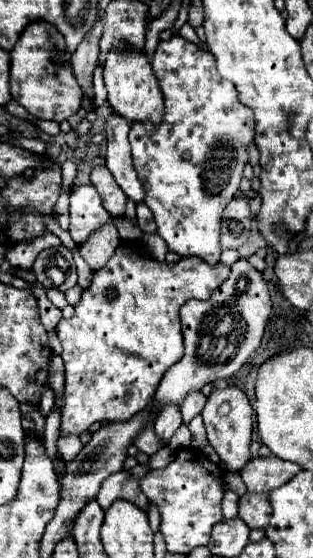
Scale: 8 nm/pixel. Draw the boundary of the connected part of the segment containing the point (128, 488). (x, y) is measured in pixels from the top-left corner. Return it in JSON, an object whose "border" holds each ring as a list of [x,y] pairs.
{"border":[[[117,471],[113,475],[109,475],[99,493],[97,493],[97,503],[101,505],[101,509],[109,509],[113,501],[117,499],[125,499],[125,501],[131,501],[133,505],[137,505],[141,511],[149,511],[149,505],[147,505],[147,497],[143,495],[143,491],[139,489],[139,481],[137,477],[133,477],[129,471]]]}

